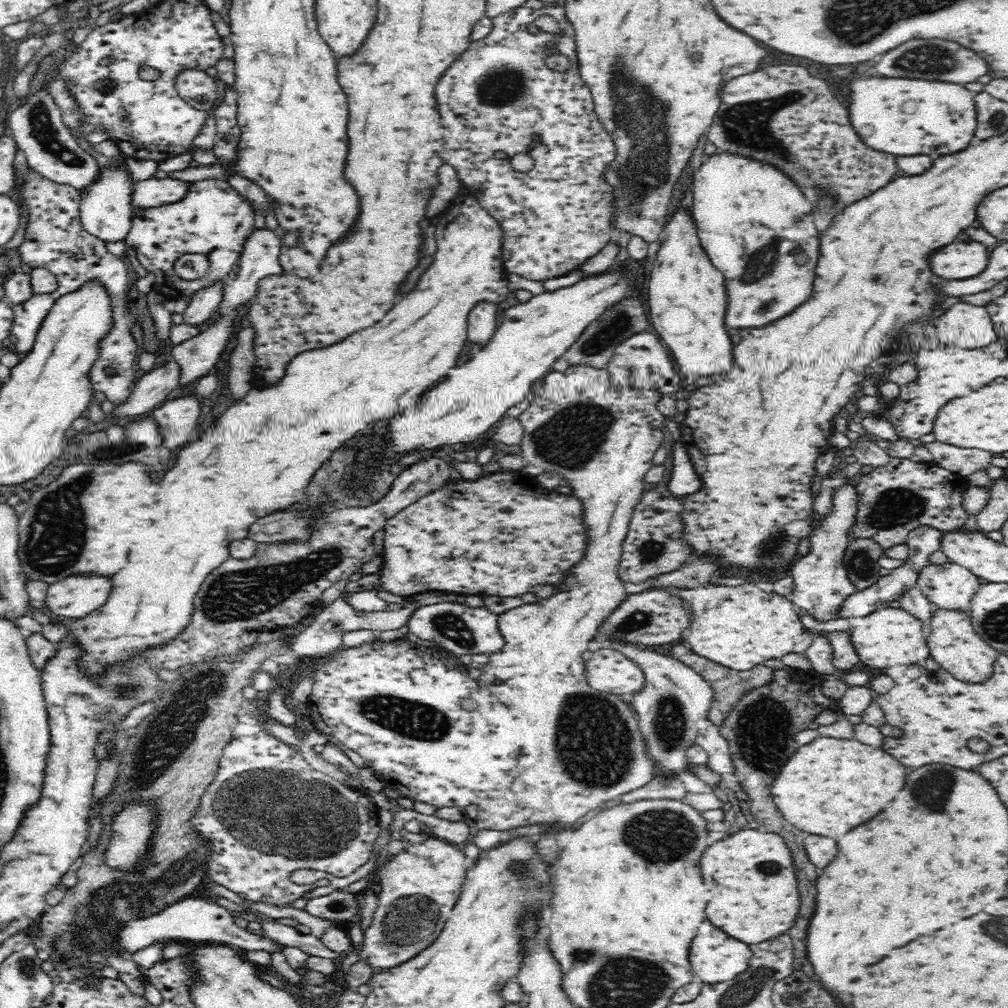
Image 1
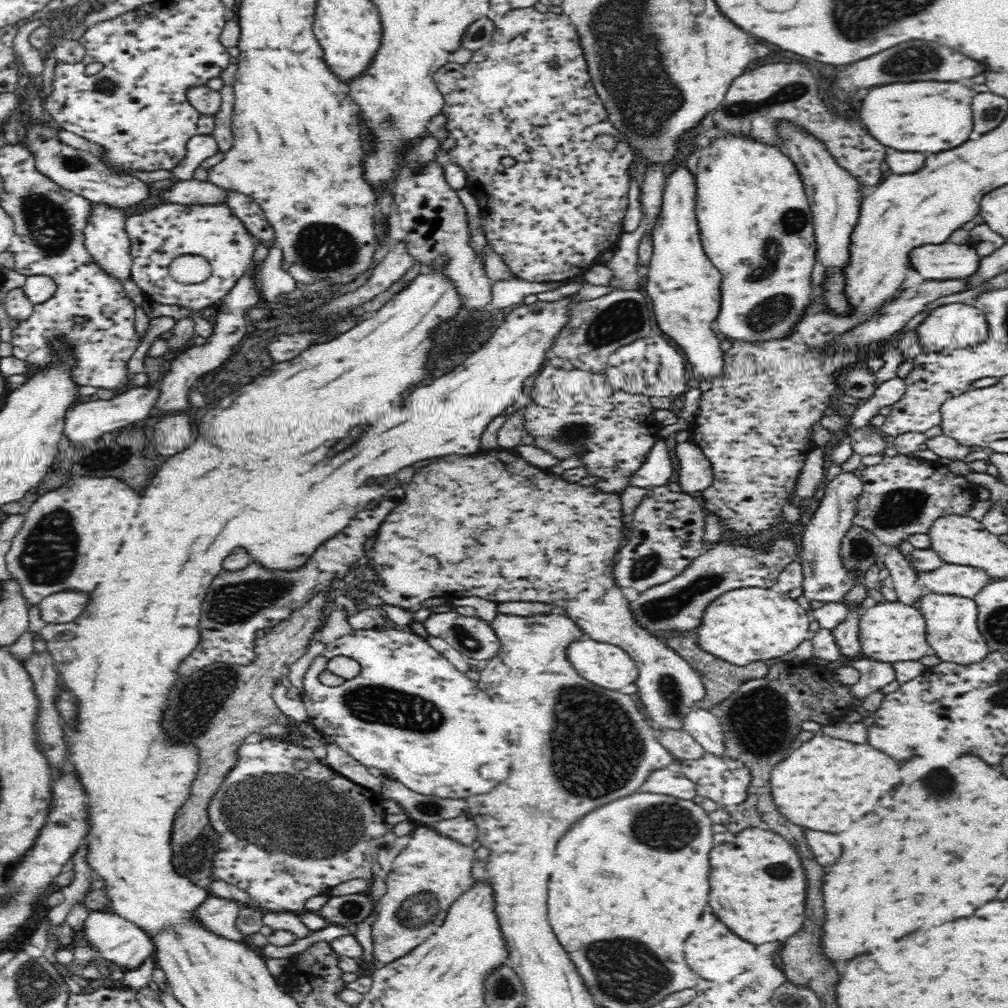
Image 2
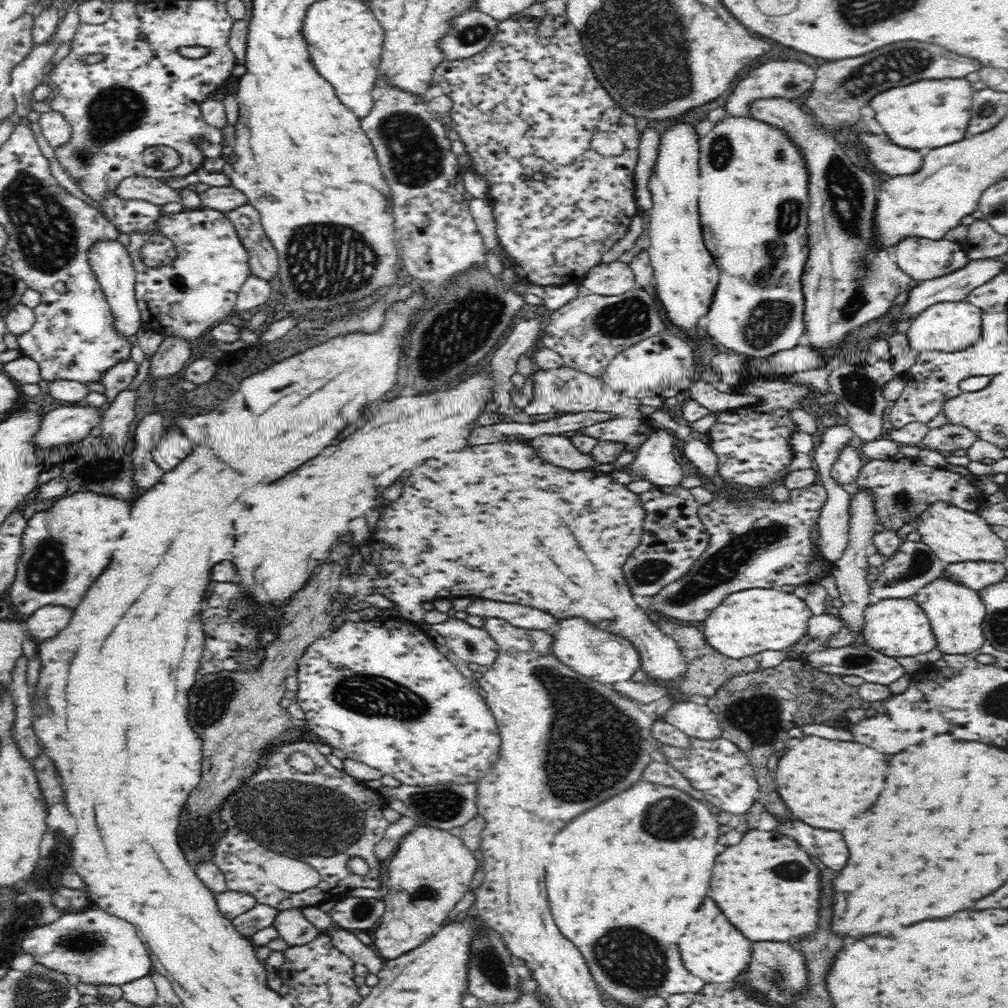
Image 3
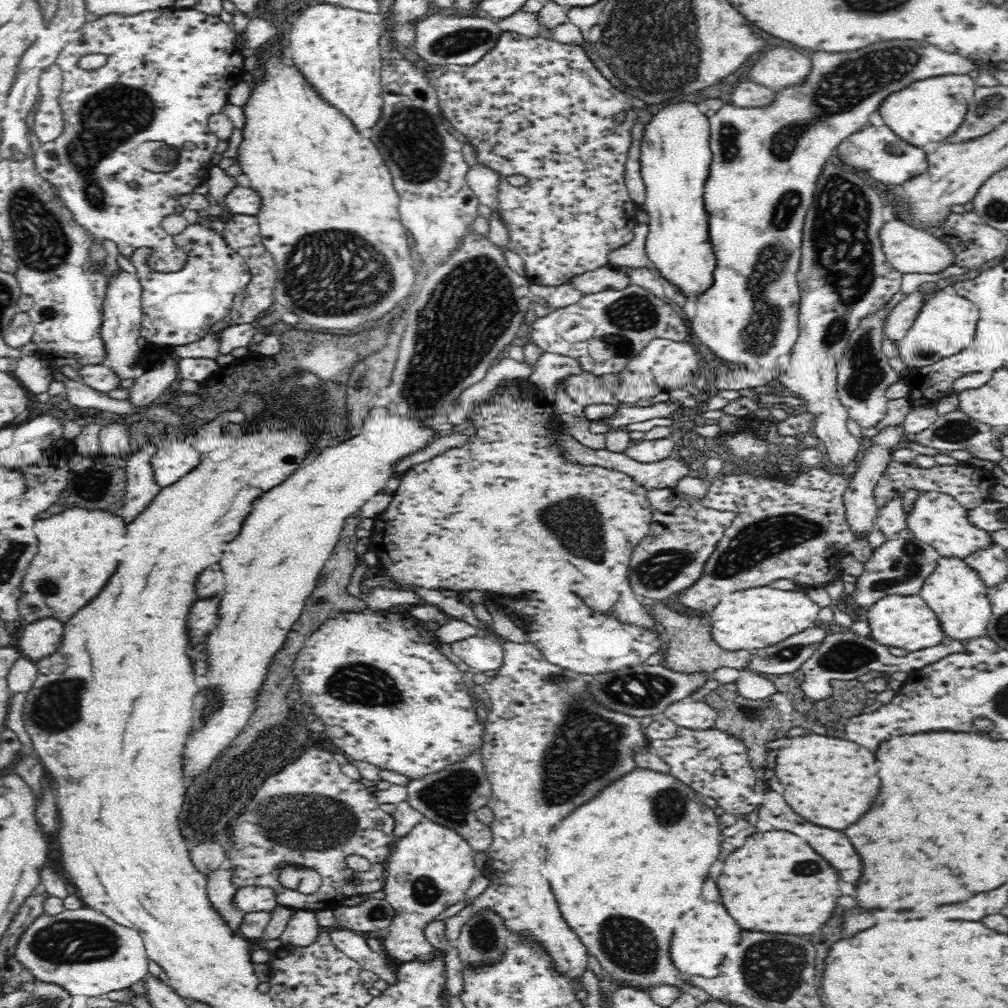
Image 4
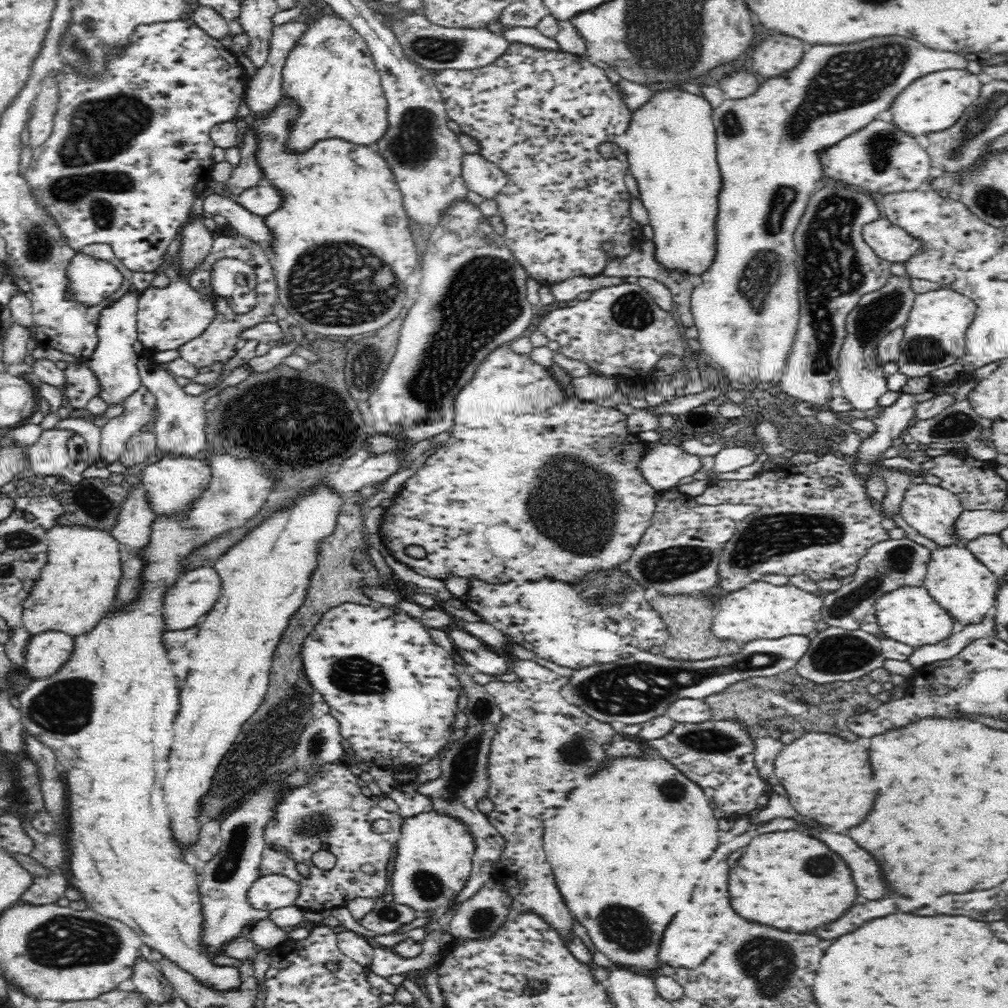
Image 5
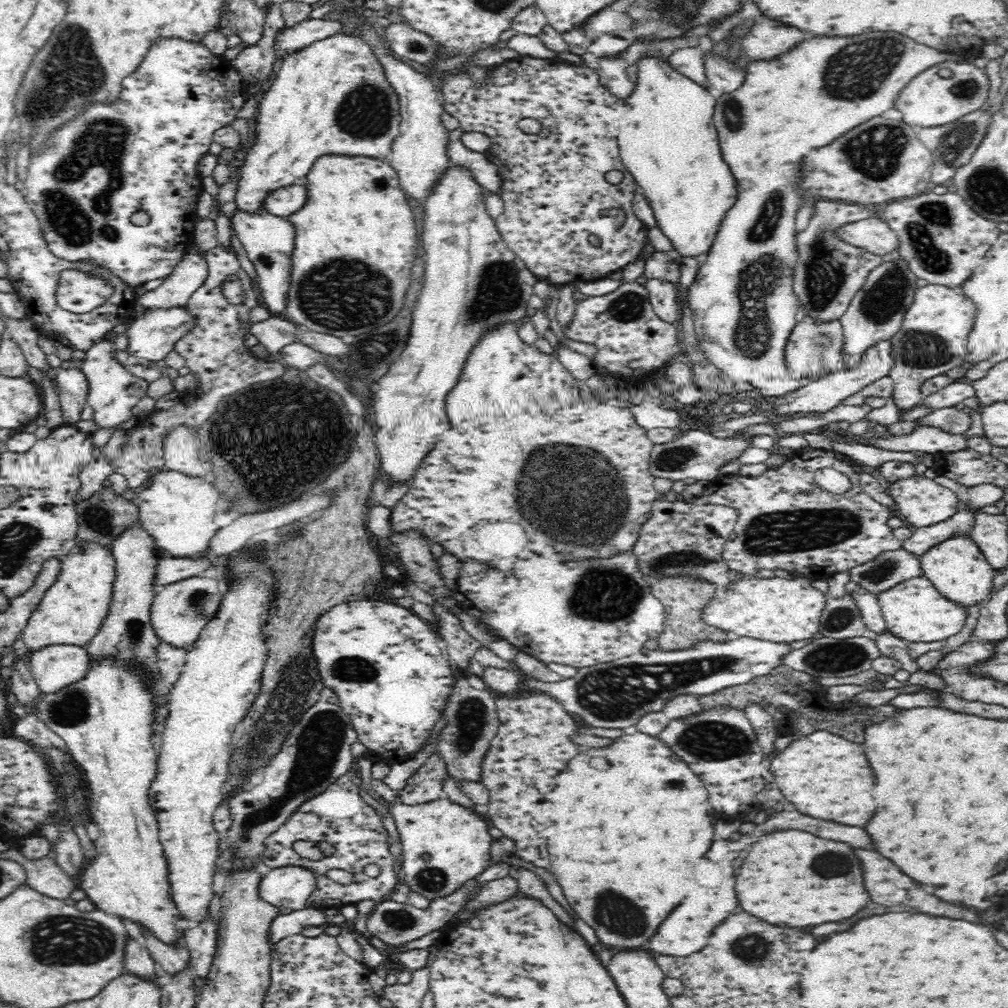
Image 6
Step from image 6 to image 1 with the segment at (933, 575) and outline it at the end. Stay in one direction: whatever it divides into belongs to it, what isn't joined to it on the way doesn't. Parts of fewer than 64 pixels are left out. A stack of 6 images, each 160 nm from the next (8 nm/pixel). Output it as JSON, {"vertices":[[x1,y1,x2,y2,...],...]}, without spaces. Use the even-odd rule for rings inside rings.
{"vertices":[[944,608,934,610,930,618,930,634,927,640,930,657,958,680,983,681,991,672,992,663,999,655,975,631,968,610]]}

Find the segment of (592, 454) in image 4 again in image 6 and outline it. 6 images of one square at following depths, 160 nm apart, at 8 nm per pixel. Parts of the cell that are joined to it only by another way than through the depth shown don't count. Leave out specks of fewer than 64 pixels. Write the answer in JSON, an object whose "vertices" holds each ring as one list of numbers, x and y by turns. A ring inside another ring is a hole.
{"vertices":[[774,421,745,426,742,430,735,431,733,435,727,438,716,438,716,436,712,436,712,433,702,430,689,430,673,442,655,444,650,457,649,469,656,478,669,478,671,481,694,478,698,482,710,482,722,475,720,470,724,466,735,467,738,458,748,448,752,447,752,440,756,436,764,436,764,434,771,436,774,440,778,440]]}

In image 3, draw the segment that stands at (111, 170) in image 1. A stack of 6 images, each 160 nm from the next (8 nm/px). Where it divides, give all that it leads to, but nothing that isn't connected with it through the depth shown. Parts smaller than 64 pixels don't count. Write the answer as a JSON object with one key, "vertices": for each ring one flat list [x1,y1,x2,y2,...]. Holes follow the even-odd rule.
{"vertices":[[118,240,96,243,90,251,90,263,92,270,96,273,106,302,111,309,113,330,122,339,136,336,143,326,142,309,139,308,139,299,136,296,135,270,126,247,120,244]]}

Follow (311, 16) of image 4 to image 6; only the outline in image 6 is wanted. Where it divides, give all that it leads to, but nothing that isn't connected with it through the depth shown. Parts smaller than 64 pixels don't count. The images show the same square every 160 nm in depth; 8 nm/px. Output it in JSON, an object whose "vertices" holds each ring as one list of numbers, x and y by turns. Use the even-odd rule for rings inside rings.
{"vertices":[[336,34,296,50,278,64,267,89,259,96,256,139,239,157,239,178,235,199,237,210,246,215,264,213,271,192,301,182,324,156,365,156,381,159,392,152,392,144,401,136,401,105,387,71,368,41,361,37]]}

